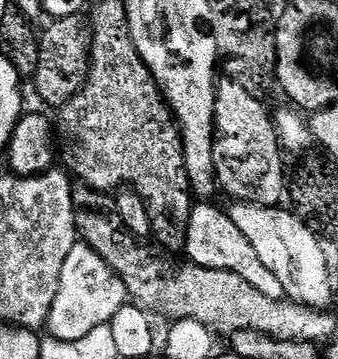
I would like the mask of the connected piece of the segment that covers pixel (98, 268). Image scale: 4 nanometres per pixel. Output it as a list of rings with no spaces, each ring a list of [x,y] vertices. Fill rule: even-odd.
[[[78,241],[74,249],[70,251],[69,256],[66,257],[66,262],[62,267],[58,293],[55,295],[54,305],[48,314],[46,331],[49,331],[52,335],[50,337],[57,342],[73,343],[76,340],[87,339],[94,329],[107,326],[116,313],[127,304],[127,301],[128,294],[121,279],[114,275],[113,271],[89,246]]]

